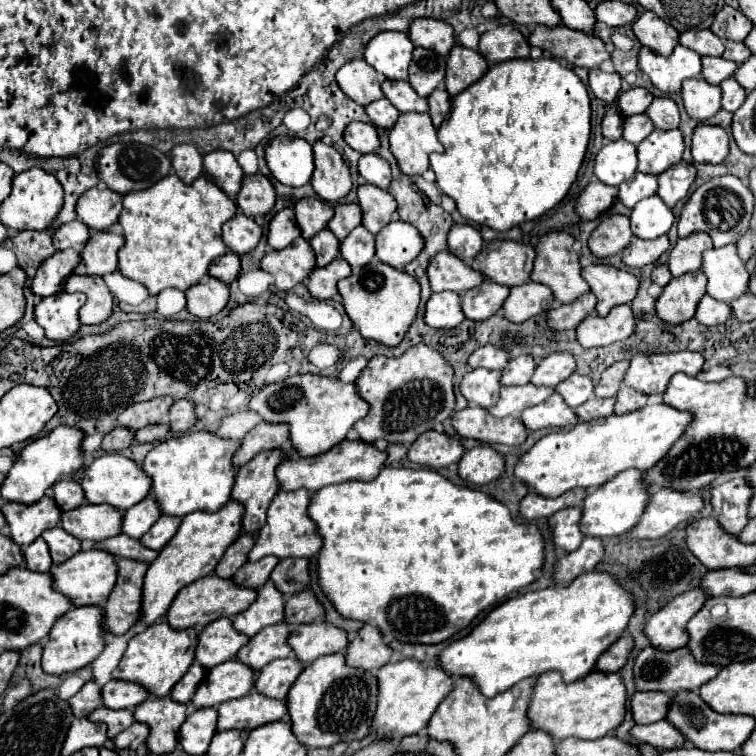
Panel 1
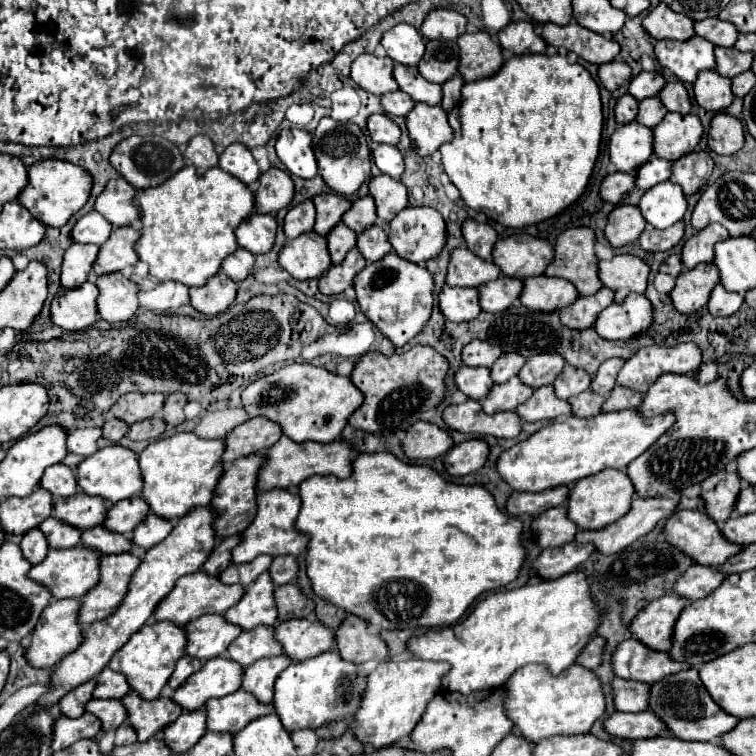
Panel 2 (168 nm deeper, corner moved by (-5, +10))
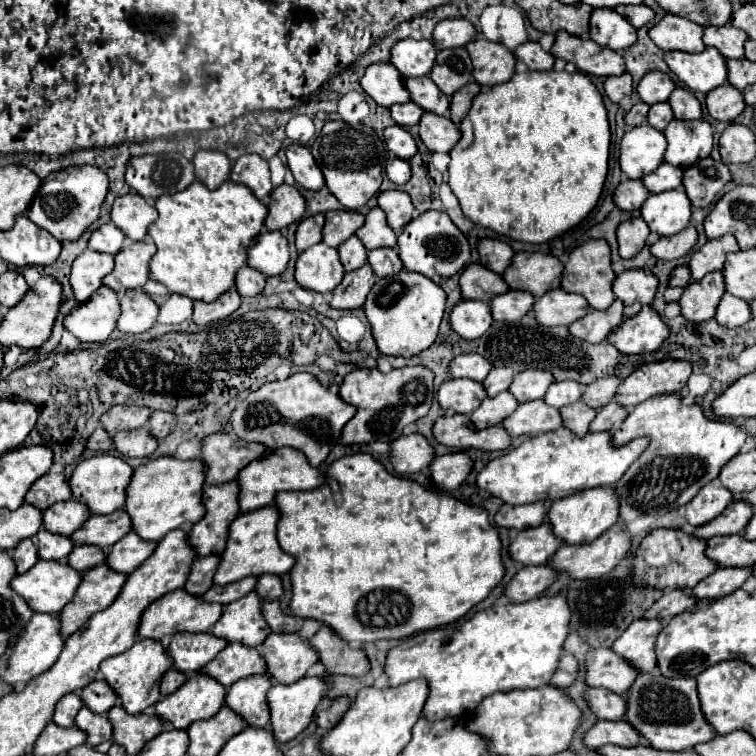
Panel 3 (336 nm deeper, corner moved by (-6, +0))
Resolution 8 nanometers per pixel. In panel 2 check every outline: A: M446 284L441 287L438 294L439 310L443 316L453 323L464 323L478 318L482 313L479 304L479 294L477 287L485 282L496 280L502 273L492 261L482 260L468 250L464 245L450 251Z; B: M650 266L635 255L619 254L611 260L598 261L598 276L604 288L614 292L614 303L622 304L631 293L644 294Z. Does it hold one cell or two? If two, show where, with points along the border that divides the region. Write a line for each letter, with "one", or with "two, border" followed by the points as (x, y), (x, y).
A: two, border (446, 283), (453, 286), (471, 286), (475, 289)
B: one

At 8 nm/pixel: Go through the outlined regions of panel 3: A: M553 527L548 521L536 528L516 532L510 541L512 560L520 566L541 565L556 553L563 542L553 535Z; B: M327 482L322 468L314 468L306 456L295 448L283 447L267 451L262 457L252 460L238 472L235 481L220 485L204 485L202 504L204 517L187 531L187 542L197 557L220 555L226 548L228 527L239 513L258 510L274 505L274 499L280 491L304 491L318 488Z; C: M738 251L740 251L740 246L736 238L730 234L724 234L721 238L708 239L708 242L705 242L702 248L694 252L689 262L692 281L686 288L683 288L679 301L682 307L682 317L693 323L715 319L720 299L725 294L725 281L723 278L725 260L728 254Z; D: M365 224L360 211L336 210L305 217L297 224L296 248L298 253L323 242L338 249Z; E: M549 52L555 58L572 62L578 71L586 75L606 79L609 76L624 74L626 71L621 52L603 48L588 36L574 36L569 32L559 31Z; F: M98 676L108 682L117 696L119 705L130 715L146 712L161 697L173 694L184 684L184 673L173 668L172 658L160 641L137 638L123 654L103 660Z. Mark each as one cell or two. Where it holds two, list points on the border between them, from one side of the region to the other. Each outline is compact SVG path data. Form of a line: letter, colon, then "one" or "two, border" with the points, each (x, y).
A: one
B: two, border (235, 480), (238, 487), (237, 506), (240, 512)
C: two, border (722, 271), (709, 271), (699, 280), (692, 280)
D: two, border (325, 213), (325, 221), (321, 230), (323, 240)
E: one
F: two, border (172, 668), (170, 667), (161, 676), (159, 682), (159, 694), (161, 696)

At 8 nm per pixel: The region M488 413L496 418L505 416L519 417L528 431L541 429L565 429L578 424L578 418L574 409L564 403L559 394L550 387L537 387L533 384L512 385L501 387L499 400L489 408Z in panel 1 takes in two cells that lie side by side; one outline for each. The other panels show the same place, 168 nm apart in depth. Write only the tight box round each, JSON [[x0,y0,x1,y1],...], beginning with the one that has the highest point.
[[488,383,554,418],[519,393,579,431]]

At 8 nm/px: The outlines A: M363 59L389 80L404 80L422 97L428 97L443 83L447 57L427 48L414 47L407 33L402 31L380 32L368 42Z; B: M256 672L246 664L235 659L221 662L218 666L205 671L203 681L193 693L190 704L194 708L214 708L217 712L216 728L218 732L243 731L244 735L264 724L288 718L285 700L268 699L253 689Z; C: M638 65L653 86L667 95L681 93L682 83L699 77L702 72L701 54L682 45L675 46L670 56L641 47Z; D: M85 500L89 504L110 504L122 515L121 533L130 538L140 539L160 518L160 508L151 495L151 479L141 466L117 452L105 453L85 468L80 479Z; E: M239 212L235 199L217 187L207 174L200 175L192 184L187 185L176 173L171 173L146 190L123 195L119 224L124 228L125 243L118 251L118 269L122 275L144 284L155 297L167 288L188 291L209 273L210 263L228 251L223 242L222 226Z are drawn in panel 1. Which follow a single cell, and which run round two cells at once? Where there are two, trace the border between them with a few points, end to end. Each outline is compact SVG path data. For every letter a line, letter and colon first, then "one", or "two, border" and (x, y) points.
A: two, border (415, 47), (412, 50), (412, 57), (408, 64), (407, 80)
B: two, border (252, 688), (248, 693), (240, 697), (221, 701), (216, 708)
C: one
D: two, border (150, 495), (146, 495), (122, 512)
E: one

